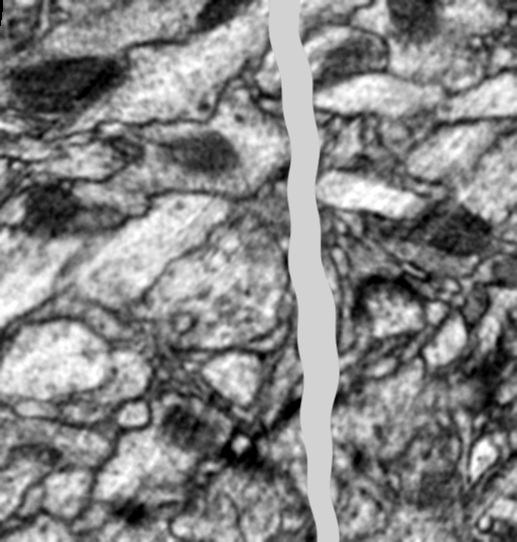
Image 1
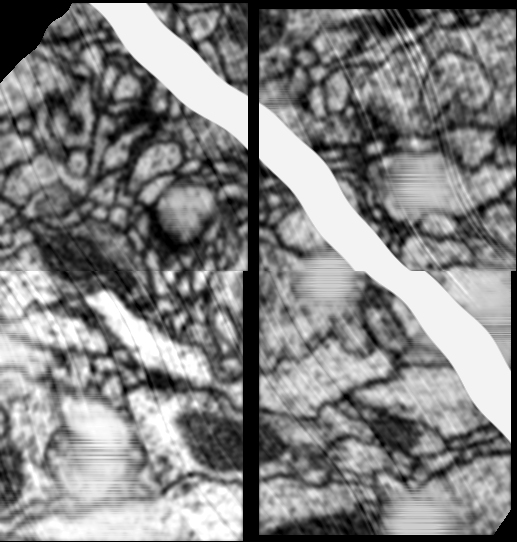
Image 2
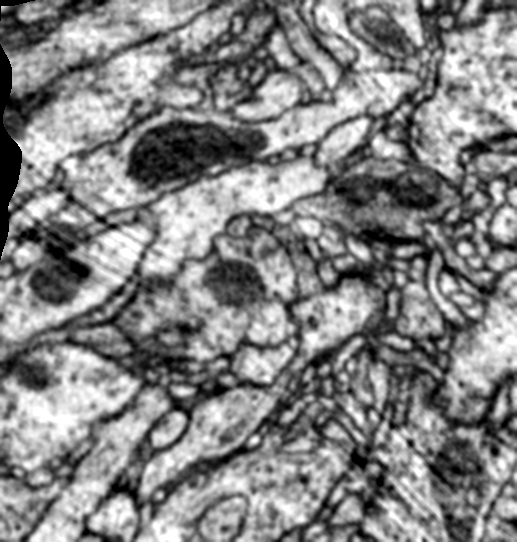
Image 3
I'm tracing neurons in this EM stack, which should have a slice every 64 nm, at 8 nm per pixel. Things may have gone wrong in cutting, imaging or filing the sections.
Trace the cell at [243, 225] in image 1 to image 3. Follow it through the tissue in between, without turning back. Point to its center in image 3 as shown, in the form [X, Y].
[239, 226]

